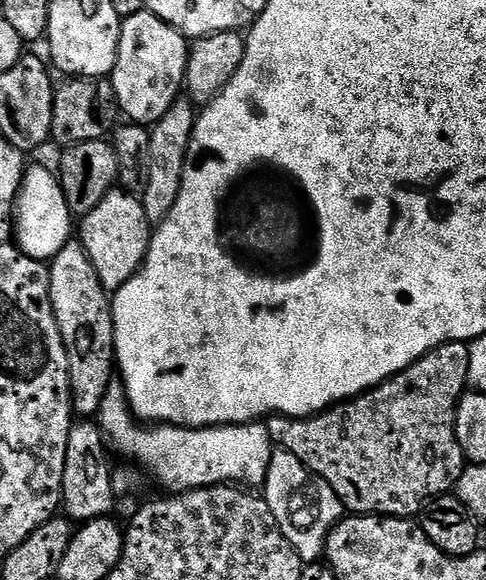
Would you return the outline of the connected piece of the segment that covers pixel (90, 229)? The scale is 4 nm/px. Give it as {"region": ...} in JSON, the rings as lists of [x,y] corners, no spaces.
{"region":[[[113,188],[100,201],[98,208],[83,215],[79,219],[80,234],[78,240],[86,248],[86,256],[90,256],[90,264],[102,280],[102,288],[115,292],[140,271],[144,257],[148,251],[148,242],[144,238],[144,226],[148,217],[144,211],[144,203],[135,193],[123,188]]]}

